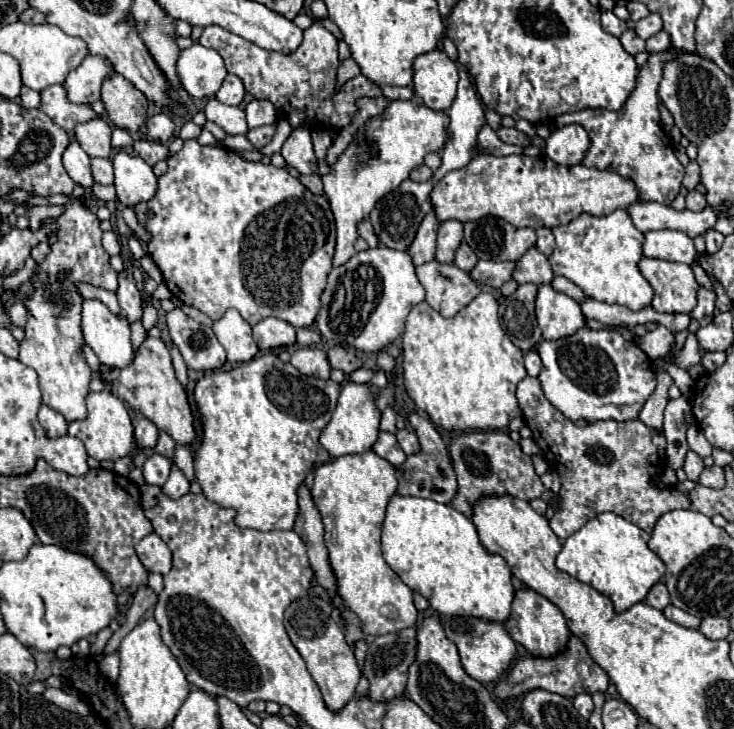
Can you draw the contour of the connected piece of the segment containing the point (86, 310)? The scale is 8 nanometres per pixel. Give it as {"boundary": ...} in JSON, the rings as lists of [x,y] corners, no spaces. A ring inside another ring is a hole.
{"boundary":[[[84,299],[82,303],[82,333],[104,365],[122,369],[134,359],[130,321],[124,315],[112,313],[98,299]]]}

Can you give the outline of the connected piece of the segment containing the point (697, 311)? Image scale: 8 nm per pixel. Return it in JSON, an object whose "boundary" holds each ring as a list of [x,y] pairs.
{"boundary":[[[700,287],[698,289],[698,305],[690,313],[690,317],[696,319],[696,321],[702,321],[704,317],[710,317],[714,313],[714,301],[716,301],[716,293]]]}

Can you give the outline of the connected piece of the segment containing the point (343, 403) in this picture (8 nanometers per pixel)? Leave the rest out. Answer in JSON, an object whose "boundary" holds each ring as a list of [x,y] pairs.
{"boundary":[[[346,383],[342,387],[336,411],[320,435],[320,445],[328,451],[332,459],[350,455],[350,453],[364,453],[364,451],[370,451],[372,445],[376,443],[378,427],[380,427],[380,411],[374,405],[374,397],[370,389],[366,385]]]}

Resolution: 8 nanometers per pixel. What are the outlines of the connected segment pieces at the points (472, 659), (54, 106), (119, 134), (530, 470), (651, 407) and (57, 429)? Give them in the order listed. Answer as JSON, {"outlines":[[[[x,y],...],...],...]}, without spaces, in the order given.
{"outlines":[[[[452,617],[444,623],[444,631],[446,631],[446,637],[458,647],[464,671],[480,683],[496,681],[516,657],[516,643],[508,635],[502,623],[484,621],[478,617]]],[[[52,85],[42,91],[42,101],[40,109],[58,125],[62,127],[68,135],[74,135],[76,123],[96,119],[98,115],[94,113],[92,105],[76,105],[68,101],[64,85]]],[[[114,127],[114,149],[120,149],[124,145],[134,145],[134,139],[130,137],[130,133],[126,129]]],[[[468,431],[452,441],[450,457],[458,477],[458,491],[450,505],[466,517],[472,517],[474,503],[486,495],[510,495],[524,501],[548,497],[546,487],[534,471],[532,457],[526,455],[520,449],[520,443],[512,441],[504,431]]],[[[662,371],[658,373],[658,385],[652,393],[652,397],[648,397],[642,413],[640,413],[640,419],[648,425],[648,427],[654,427],[654,429],[662,429],[662,413],[664,413],[664,407],[668,403],[668,389],[672,385],[672,377]]],[[[46,405],[40,407],[40,411],[38,411],[38,421],[40,421],[40,425],[44,427],[46,437],[50,437],[50,439],[62,437],[62,435],[66,435],[66,431],[68,431],[66,419],[64,419],[60,413],[56,413],[54,409],[46,407]]]]}

